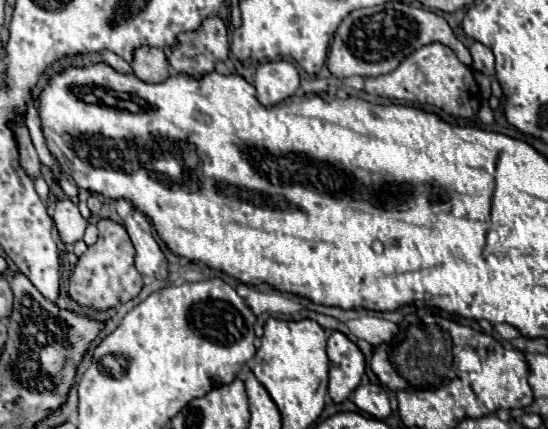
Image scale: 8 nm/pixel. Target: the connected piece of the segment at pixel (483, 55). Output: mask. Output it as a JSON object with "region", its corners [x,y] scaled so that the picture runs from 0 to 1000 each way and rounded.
{"region":[[[865,98],[854,117],[858,117],[861,140],[865,140],[861,159],[880,163],[887,177],[901,177],[901,159],[898,159],[898,140],[901,140],[901,131],[898,131],[898,117],[887,112],[887,107],[876,103],[876,98]]]}

